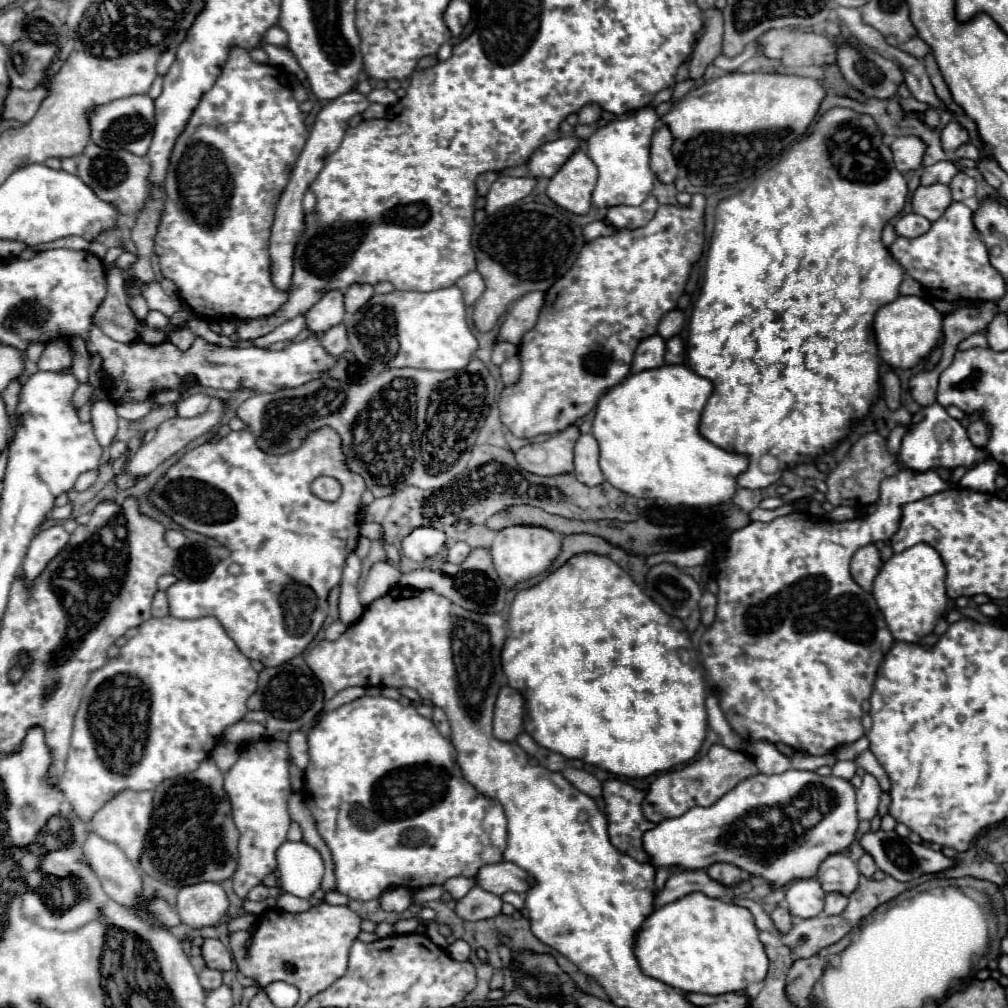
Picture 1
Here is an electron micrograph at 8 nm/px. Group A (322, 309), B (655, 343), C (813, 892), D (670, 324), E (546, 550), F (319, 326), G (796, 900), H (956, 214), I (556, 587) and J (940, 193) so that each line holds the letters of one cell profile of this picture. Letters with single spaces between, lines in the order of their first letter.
A F
B
C G
D
E
H
I
J

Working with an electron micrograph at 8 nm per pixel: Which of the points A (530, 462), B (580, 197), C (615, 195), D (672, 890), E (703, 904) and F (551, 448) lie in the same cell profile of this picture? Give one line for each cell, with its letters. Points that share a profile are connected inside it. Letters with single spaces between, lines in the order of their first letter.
A F
B
C
D
E

